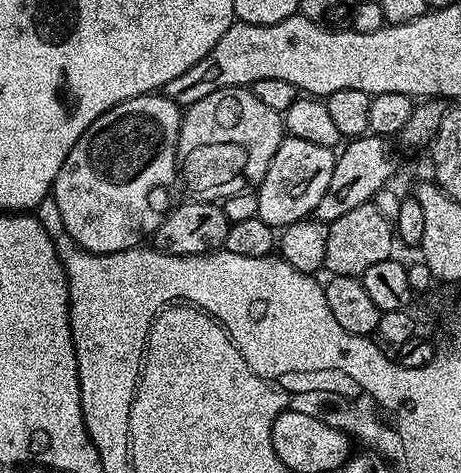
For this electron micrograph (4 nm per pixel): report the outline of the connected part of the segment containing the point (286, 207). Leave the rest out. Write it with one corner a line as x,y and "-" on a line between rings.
295,136
283,139
262,183
257,185
257,216
275,230
281,230
297,220
307,219
320,202
320,198
324,198
328,182
332,182
335,159
336,152
333,148
316,146
316,142
304,142

